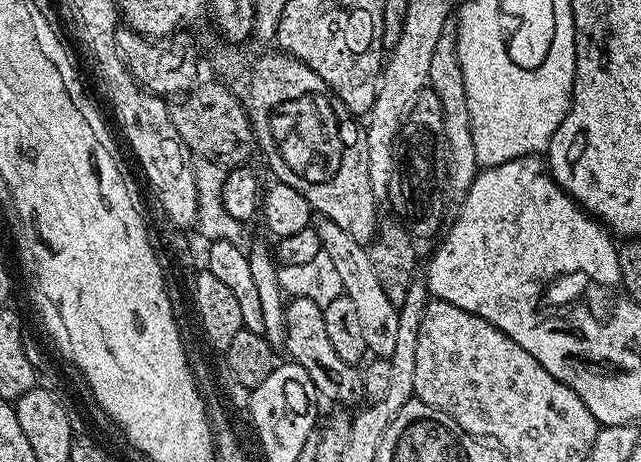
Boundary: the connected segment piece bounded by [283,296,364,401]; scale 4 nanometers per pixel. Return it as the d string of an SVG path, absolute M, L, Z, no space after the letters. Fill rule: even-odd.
M301 296L291 297L284 306L284 342L288 348L291 363L302 366L306 374L310 374L310 382L314 382L317 393L328 400L360 400L364 395L361 369L342 362L338 358L334 346L330 346L330 338L326 334L324 309L318 302Z

